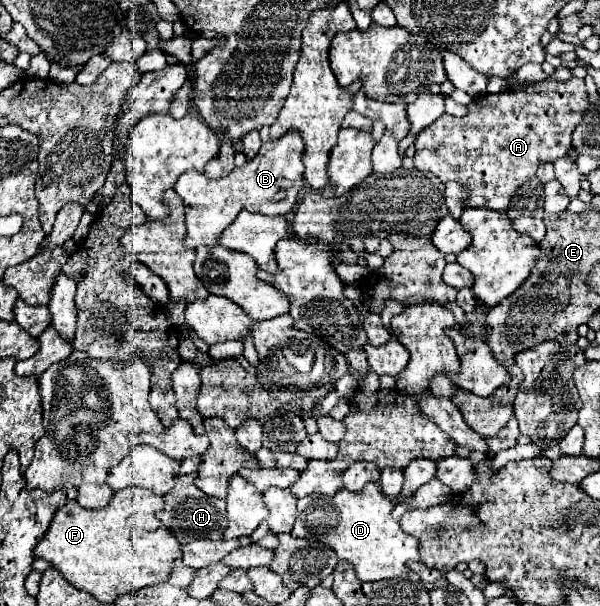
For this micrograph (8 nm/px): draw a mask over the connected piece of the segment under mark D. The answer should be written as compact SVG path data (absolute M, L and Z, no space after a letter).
M368 483L362 491L352 493L338 489L334 497L312 495L298 501L298 515L292 529L294 537L318 539L330 543L338 559L346 559L354 565L356 575L362 581L380 581L408 573L408 561L420 561L418 539L404 533L400 523L392 517L394 501L388 499L378 483Z

